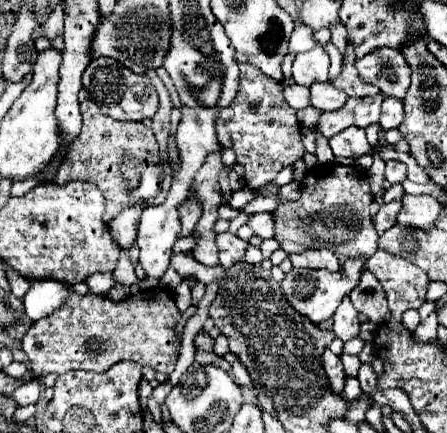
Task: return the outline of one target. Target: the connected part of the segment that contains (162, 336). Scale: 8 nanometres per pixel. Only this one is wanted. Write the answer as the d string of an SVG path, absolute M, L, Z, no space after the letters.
M142 292L120 302L96 294L72 294L60 310L30 326L22 338L22 348L34 376L46 376L50 372L64 374L68 370L106 372L122 360L134 360L140 366L168 376L180 352L182 338L176 332L180 318L182 312L176 308L172 292Z

